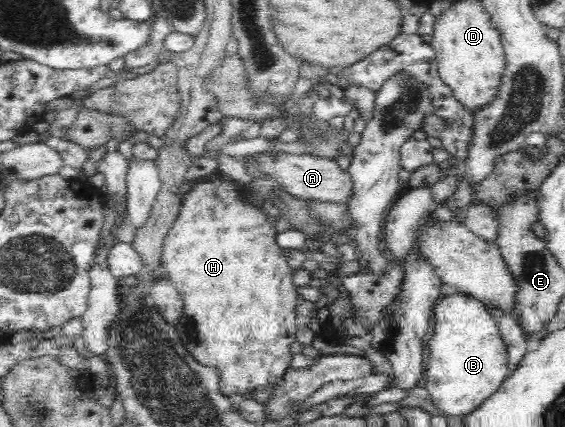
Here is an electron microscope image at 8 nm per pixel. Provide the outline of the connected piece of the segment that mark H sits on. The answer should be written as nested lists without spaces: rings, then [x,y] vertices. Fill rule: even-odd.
[[[209,180],[209,182],[201,182],[193,188],[189,189],[189,194],[185,194],[185,200],[181,202],[181,208],[175,222],[171,224],[169,232],[165,235],[163,240],[163,246],[161,248],[161,262],[162,268],[171,281],[171,284],[179,291],[181,298],[185,304],[185,314],[181,317],[179,324],[176,326],[179,334],[179,340],[181,344],[189,350],[189,354],[198,360],[201,364],[207,366],[214,366],[219,373],[219,386],[222,389],[222,393],[225,396],[229,396],[234,399],[240,399],[243,394],[249,394],[253,392],[255,388],[261,388],[261,386],[267,386],[267,384],[275,384],[282,380],[285,371],[291,367],[291,360],[293,353],[289,350],[291,344],[295,342],[295,332],[298,329],[301,320],[296,316],[297,305],[297,287],[293,283],[293,274],[291,273],[291,267],[288,265],[288,261],[285,260],[281,247],[275,242],[275,224],[279,218],[278,214],[273,212],[266,206],[257,208],[253,206],[251,202],[245,200],[245,196],[237,190],[235,184],[225,180]],[[267,210],[271,212],[271,218],[269,213],[267,216],[263,214],[263,211]]]

